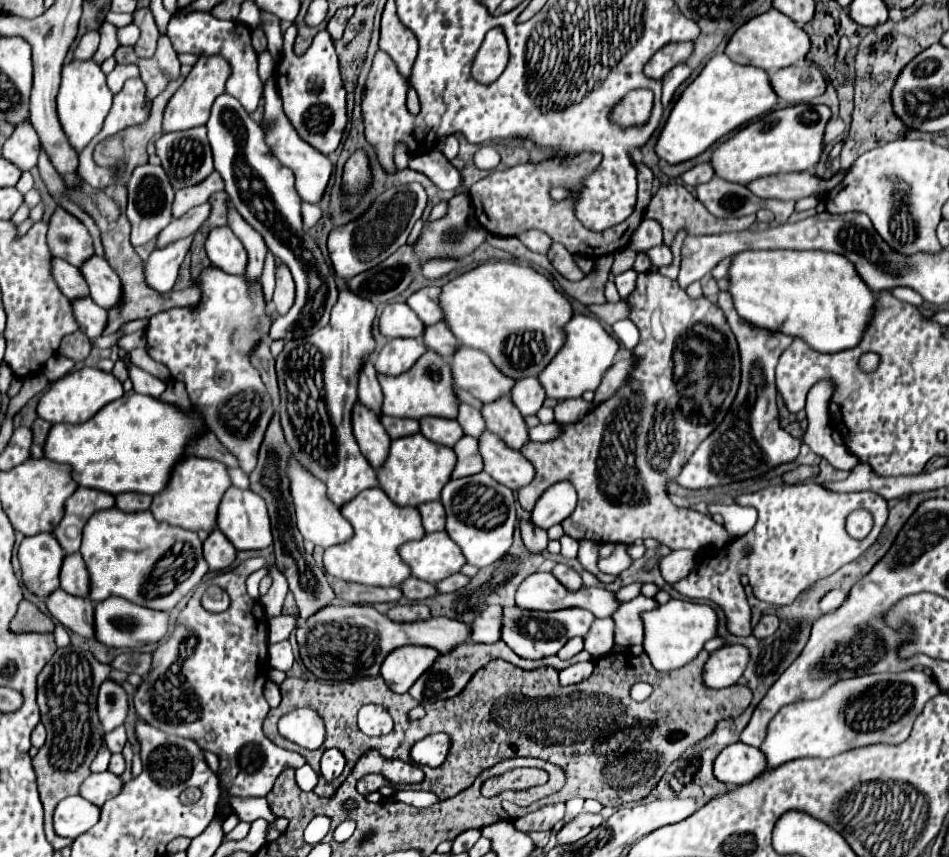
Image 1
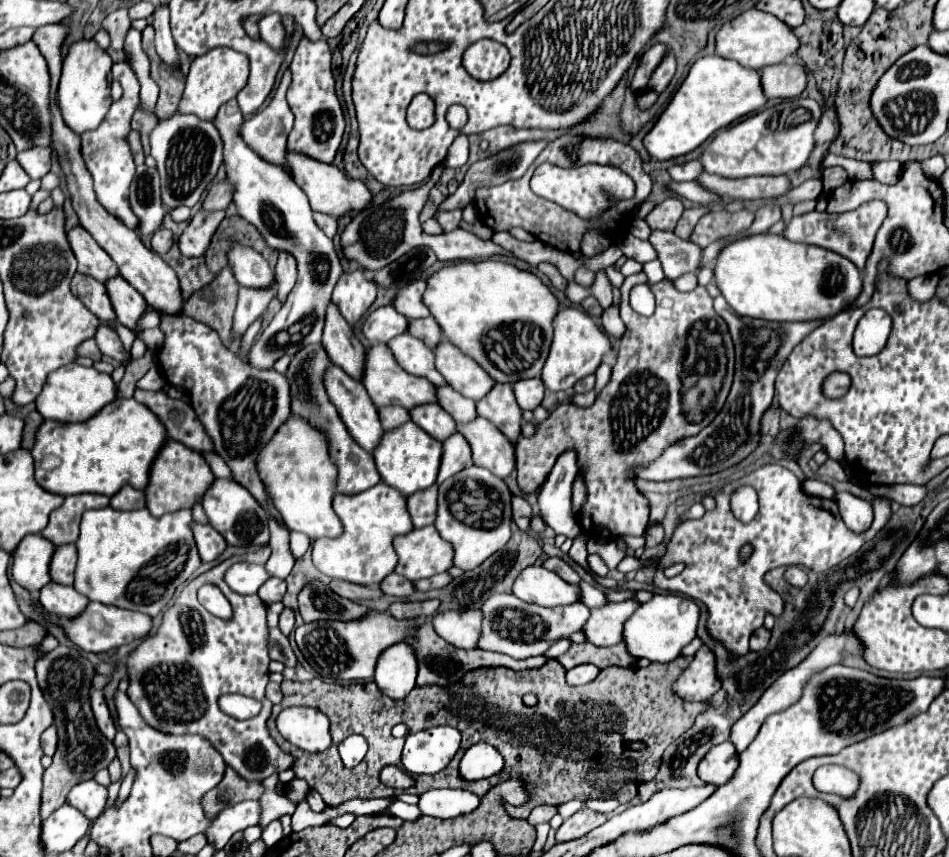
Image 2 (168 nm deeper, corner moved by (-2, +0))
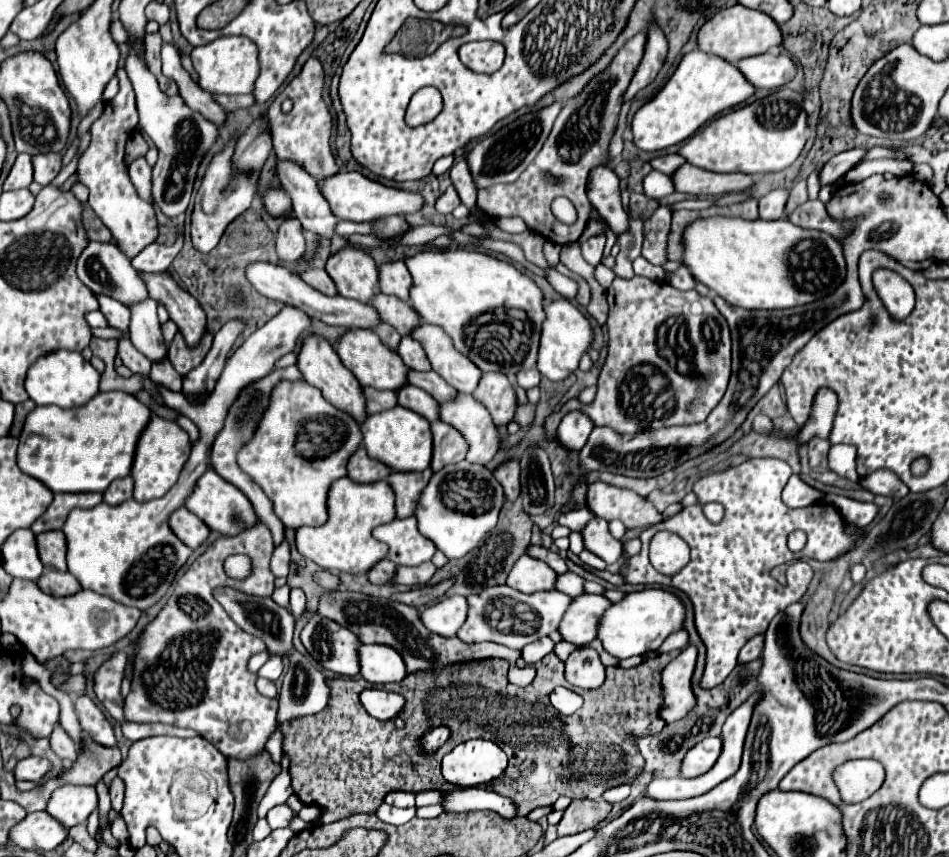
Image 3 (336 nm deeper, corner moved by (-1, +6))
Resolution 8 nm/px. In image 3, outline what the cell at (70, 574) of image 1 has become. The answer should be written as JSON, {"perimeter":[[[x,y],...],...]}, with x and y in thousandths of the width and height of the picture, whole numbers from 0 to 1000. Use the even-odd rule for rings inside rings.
{"perimeter":[[[54,620],[54,622],[43,622],[39,624],[39,641],[45,659],[56,662],[60,666],[71,666],[71,631],[66,620]]]}

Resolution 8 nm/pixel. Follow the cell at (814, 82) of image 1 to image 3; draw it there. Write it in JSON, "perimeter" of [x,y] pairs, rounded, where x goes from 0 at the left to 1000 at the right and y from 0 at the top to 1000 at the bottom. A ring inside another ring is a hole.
{"perimeter":[[[796,64],[777,74],[779,83],[793,97],[798,104],[821,104],[836,95],[840,85],[840,76],[831,64]]]}

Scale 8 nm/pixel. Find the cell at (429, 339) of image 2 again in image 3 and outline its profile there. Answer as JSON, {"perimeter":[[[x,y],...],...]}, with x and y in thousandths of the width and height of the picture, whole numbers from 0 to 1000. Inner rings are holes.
{"perimeter":[[[397,340],[391,356],[395,356],[395,361],[399,361],[401,372],[414,379],[423,391],[433,391],[435,384],[439,384],[444,377],[442,365],[437,365],[437,361],[431,354],[420,351],[418,347],[404,344]]]}

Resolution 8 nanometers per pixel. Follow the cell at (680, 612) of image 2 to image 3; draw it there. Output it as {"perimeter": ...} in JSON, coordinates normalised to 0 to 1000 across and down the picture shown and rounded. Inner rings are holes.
{"perimeter":[[[678,687],[659,694],[656,701],[646,704],[644,711],[640,711],[640,718],[635,718],[635,725],[631,727],[629,743],[635,748],[638,760],[652,769],[661,769],[692,760],[707,739],[720,734],[720,725],[722,704],[711,692],[701,687]]]}

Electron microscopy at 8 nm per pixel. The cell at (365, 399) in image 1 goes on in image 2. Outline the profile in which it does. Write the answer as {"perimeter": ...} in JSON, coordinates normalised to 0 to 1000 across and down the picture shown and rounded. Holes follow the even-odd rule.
{"perimeter":[[[346,354],[344,363],[344,377],[341,377],[341,391],[339,391],[339,405],[346,410],[346,417],[350,424],[367,433],[369,440],[379,442],[384,431],[384,405],[373,393],[371,382],[365,377],[365,372],[358,368],[358,361],[354,354]]]}

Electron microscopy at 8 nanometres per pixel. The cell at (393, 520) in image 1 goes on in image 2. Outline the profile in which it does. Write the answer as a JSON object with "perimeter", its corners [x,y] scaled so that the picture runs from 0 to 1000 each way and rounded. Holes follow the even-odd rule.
{"perimeter":[[[398,564],[379,578],[352,578],[352,596],[360,608],[362,622],[354,629],[333,629],[329,634],[329,657],[350,676],[362,676],[377,683],[398,683],[419,657],[413,629],[434,620],[428,580],[415,568]]]}

